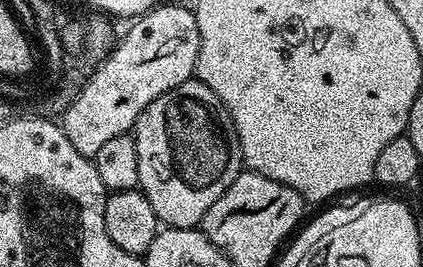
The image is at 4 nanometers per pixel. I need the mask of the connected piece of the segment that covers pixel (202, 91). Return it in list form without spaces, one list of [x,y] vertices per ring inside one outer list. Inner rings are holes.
[[[194,77],[183,85],[155,97],[137,119],[132,132],[139,149],[139,189],[151,201],[158,220],[165,227],[197,227],[201,218],[223,197],[227,185],[243,170],[241,146],[228,109],[207,84]]]

